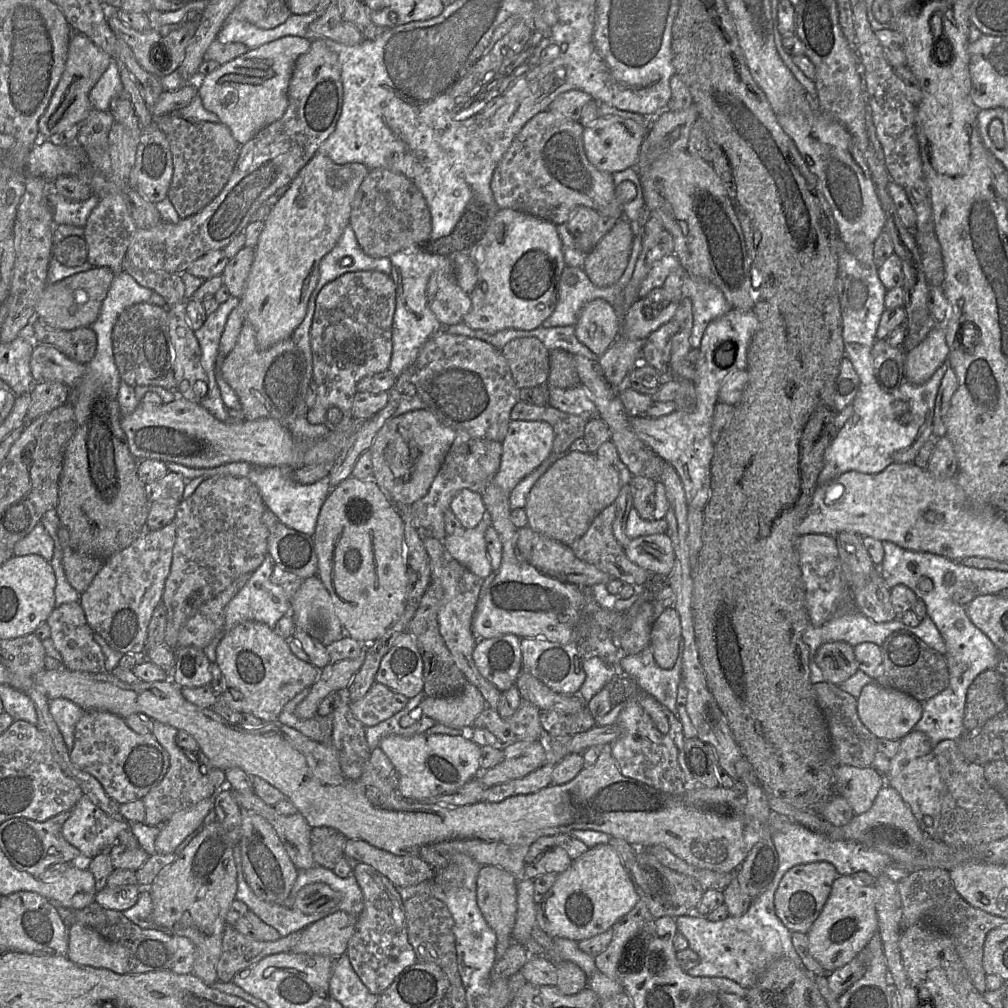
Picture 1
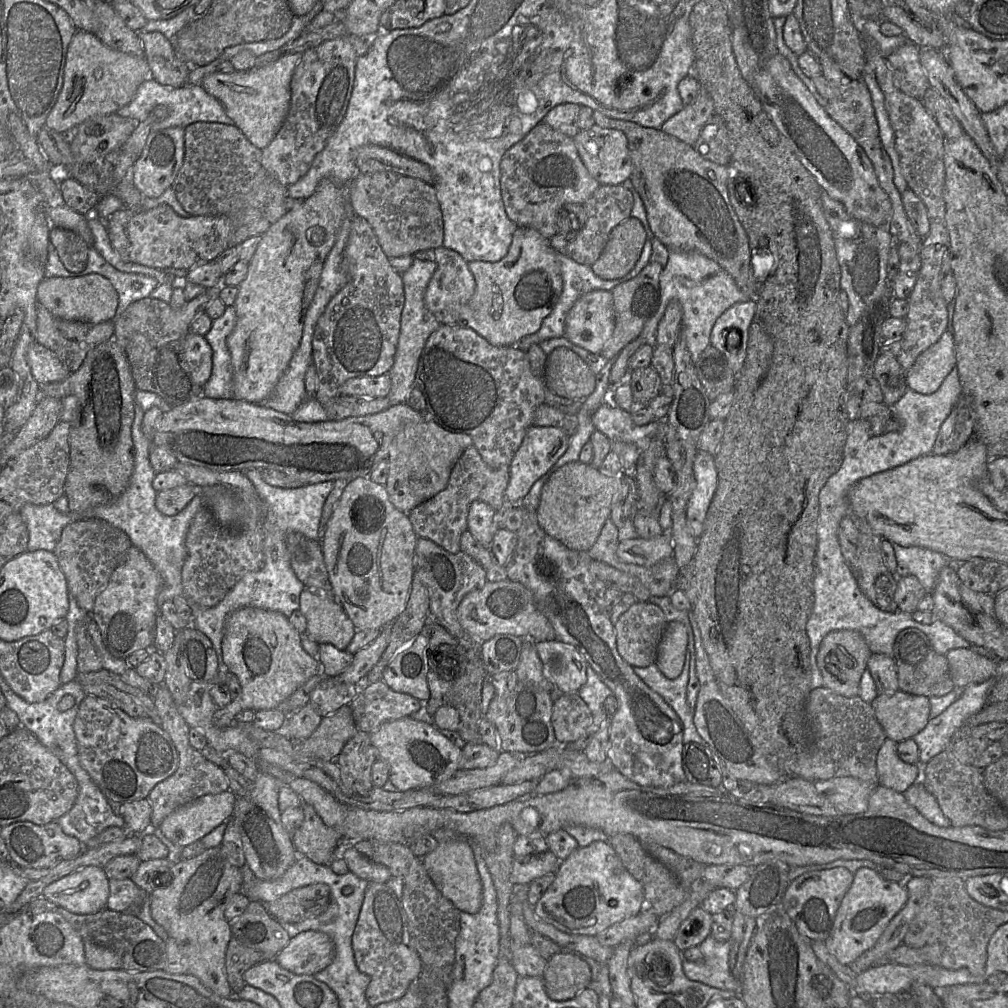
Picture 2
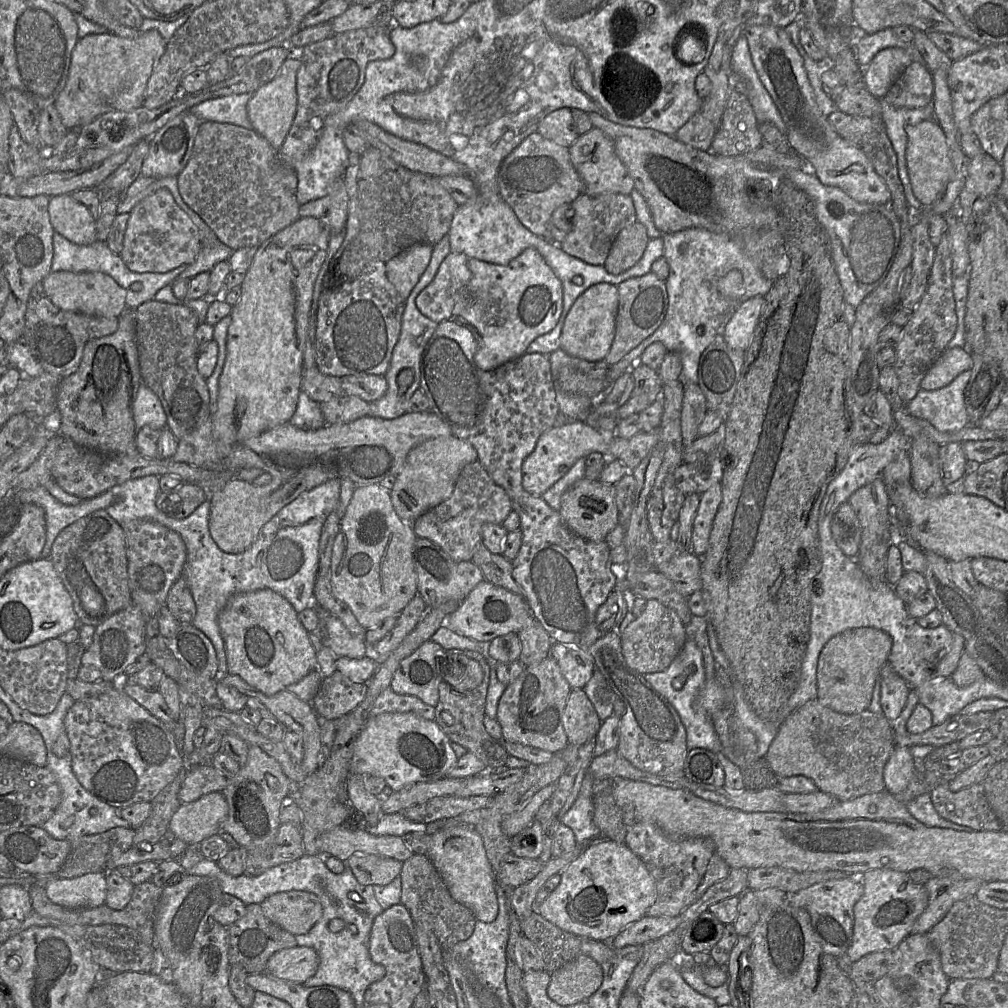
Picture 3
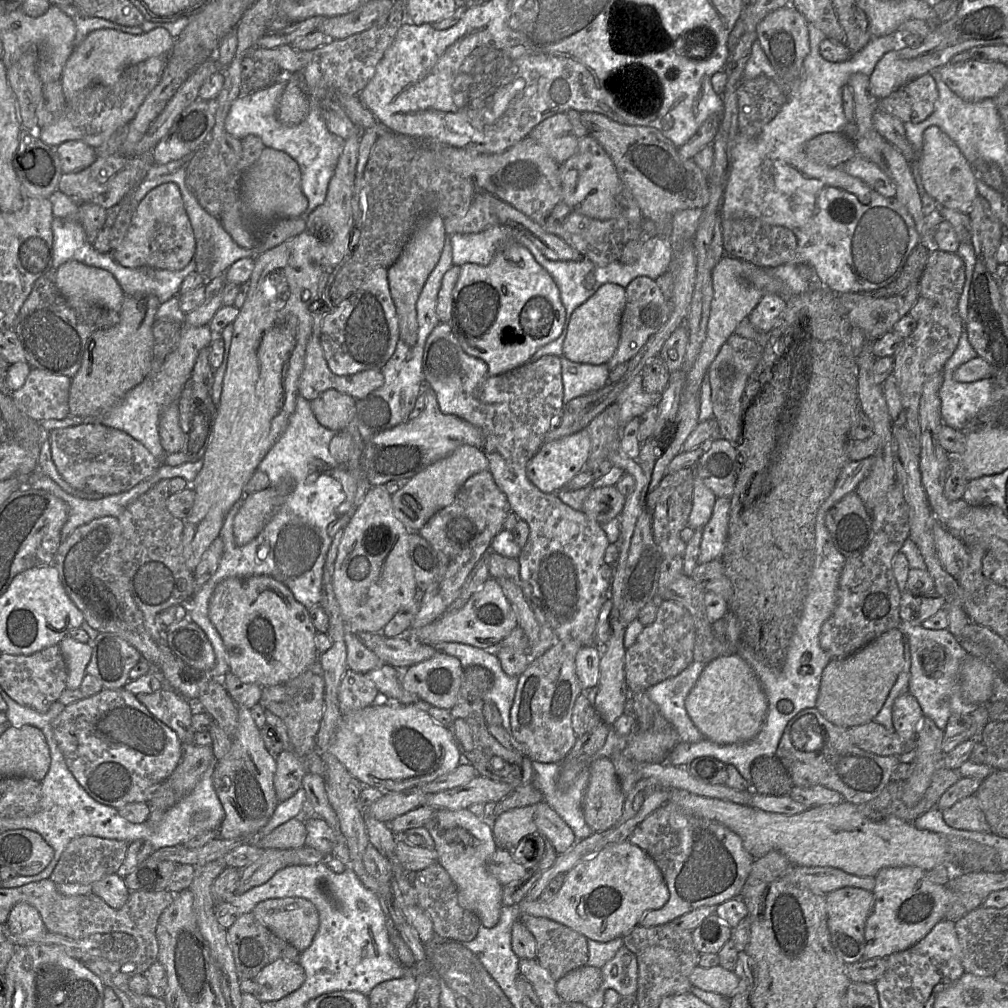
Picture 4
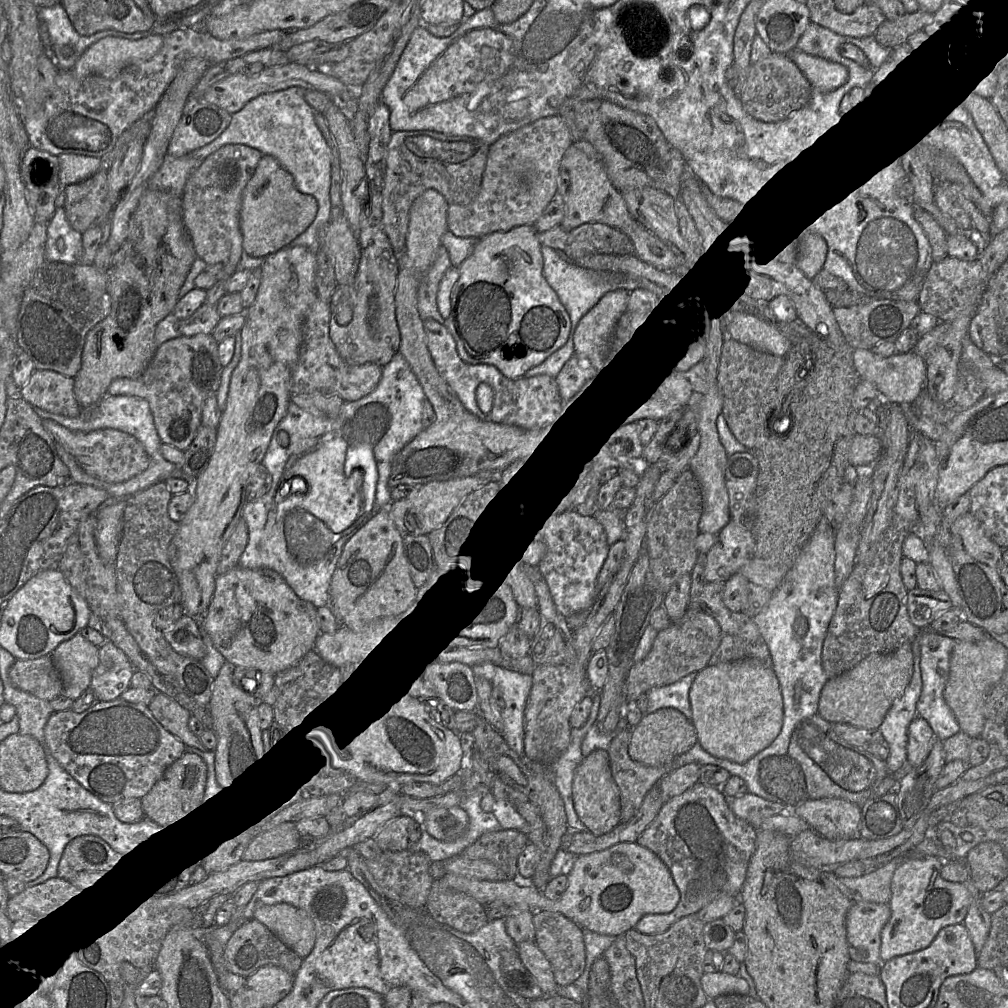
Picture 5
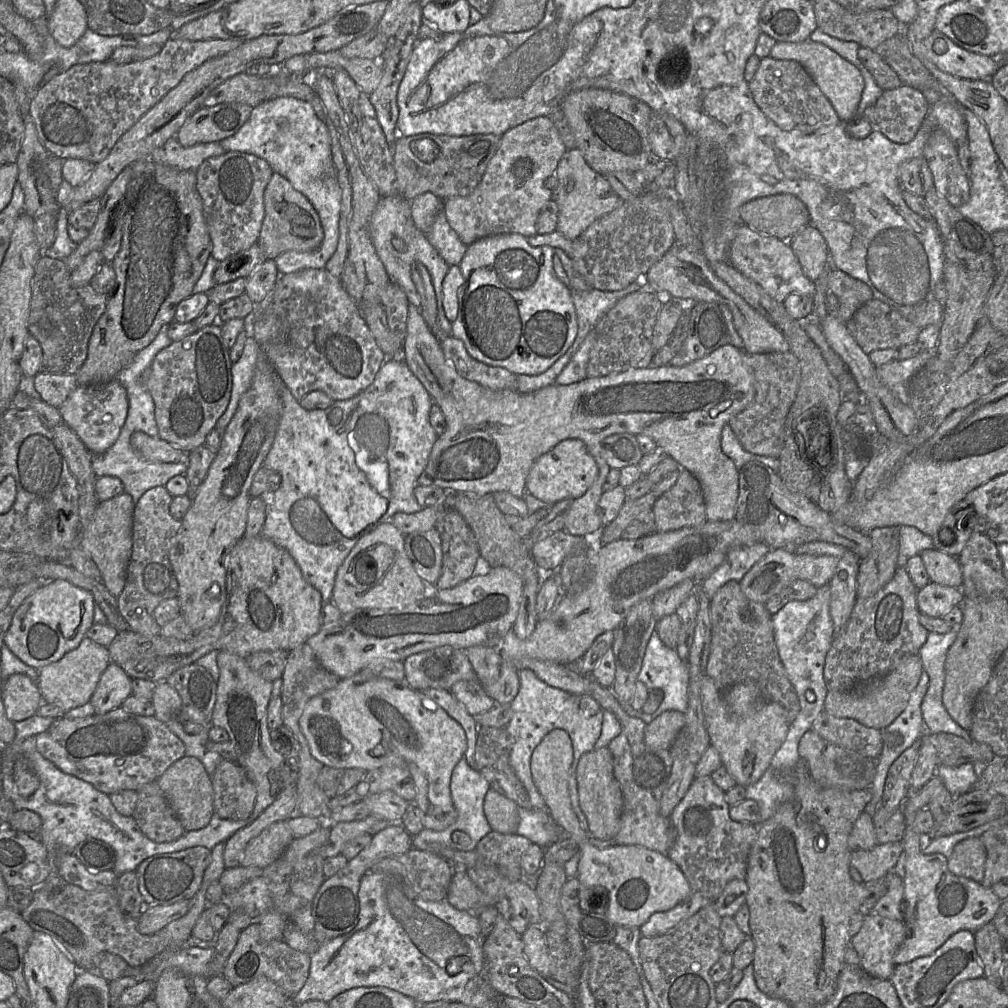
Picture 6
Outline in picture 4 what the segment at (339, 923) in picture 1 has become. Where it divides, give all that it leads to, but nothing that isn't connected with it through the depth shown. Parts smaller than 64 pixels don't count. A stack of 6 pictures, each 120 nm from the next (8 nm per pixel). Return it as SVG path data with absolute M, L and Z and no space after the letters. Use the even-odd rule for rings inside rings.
M277 959L253 979L257 990L253 993L260 1002L277 1001L297 990L305 981L305 972L299 963Z

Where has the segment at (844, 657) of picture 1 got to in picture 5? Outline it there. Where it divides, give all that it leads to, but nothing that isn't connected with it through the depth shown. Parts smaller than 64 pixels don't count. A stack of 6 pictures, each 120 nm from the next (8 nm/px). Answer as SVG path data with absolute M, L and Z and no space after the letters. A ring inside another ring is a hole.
M910 644L892 652L871 654L849 671L827 680L820 693L818 715L829 723L878 729L892 704L903 695L913 671L914 657Z

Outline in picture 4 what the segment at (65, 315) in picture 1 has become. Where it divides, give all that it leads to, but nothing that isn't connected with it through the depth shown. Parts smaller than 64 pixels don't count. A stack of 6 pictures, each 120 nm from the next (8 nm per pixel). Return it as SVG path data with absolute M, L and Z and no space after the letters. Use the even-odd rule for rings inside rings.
M76 260L58 267L55 284L73 308L98 305L119 312L125 297L118 281L109 271Z

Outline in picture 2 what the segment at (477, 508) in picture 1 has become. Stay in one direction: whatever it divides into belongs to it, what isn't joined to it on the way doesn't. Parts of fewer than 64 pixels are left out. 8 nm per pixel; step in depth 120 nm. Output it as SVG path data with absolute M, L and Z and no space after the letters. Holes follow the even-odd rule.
M474 501L468 512L468 530L485 548L492 549L494 534L500 527L493 523L496 510L482 501Z

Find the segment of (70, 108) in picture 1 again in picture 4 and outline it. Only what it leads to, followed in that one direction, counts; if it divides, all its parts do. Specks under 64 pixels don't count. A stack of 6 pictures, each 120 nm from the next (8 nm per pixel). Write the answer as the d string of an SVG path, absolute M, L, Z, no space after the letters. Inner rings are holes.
M156 28L141 35L131 35L112 29L100 29L91 32L86 39L74 49L68 58L61 76L62 90L68 101L93 84L115 85L123 71L134 64L149 58L167 55L171 51L174 39L163 28Z

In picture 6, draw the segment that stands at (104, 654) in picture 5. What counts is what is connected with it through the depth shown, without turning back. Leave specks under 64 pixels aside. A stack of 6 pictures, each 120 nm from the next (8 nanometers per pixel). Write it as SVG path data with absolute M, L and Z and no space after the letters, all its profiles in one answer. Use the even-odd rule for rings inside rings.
M110 662L91 697L95 714L105 714L122 705L131 695L132 678L116 663Z

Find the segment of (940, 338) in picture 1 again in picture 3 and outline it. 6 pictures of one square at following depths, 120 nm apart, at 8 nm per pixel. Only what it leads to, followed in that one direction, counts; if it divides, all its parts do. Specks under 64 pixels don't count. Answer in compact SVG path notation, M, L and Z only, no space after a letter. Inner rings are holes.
M947 348L926 372L920 389L941 389L949 385L960 373L971 370L972 367L972 357L963 348Z

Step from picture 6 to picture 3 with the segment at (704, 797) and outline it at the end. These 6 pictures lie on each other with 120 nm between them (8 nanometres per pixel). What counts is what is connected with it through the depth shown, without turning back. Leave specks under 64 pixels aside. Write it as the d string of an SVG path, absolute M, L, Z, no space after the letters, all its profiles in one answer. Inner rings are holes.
M636 822L629 827L625 844L647 867L656 886L656 900L646 911L647 916L679 916L698 900L713 884L725 879L731 868L718 855L709 838L673 838L648 822Z

